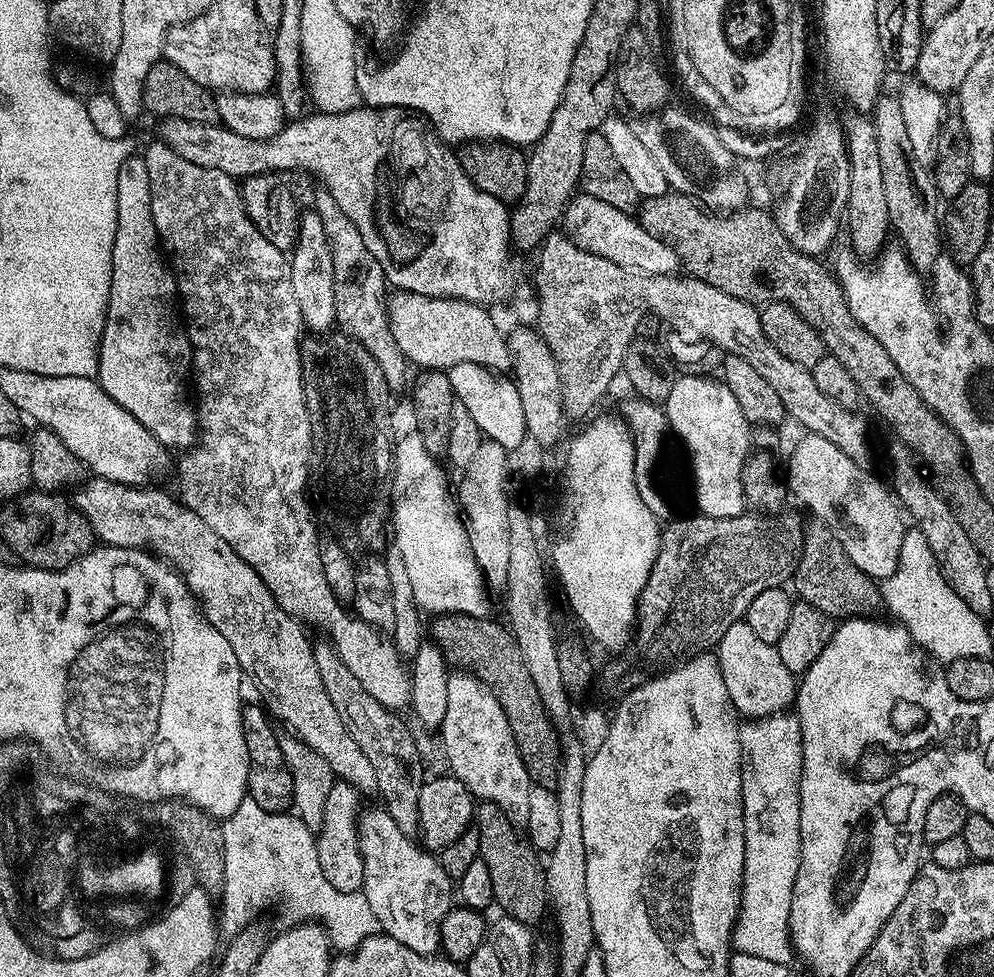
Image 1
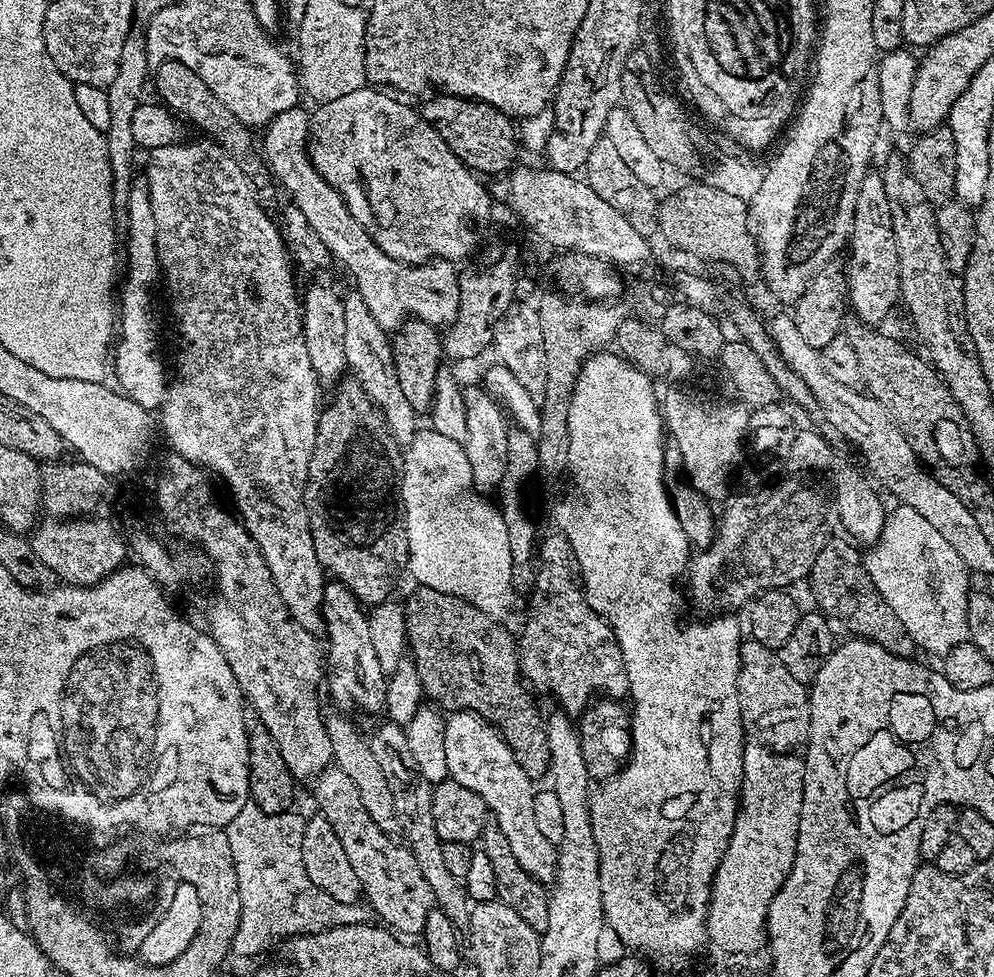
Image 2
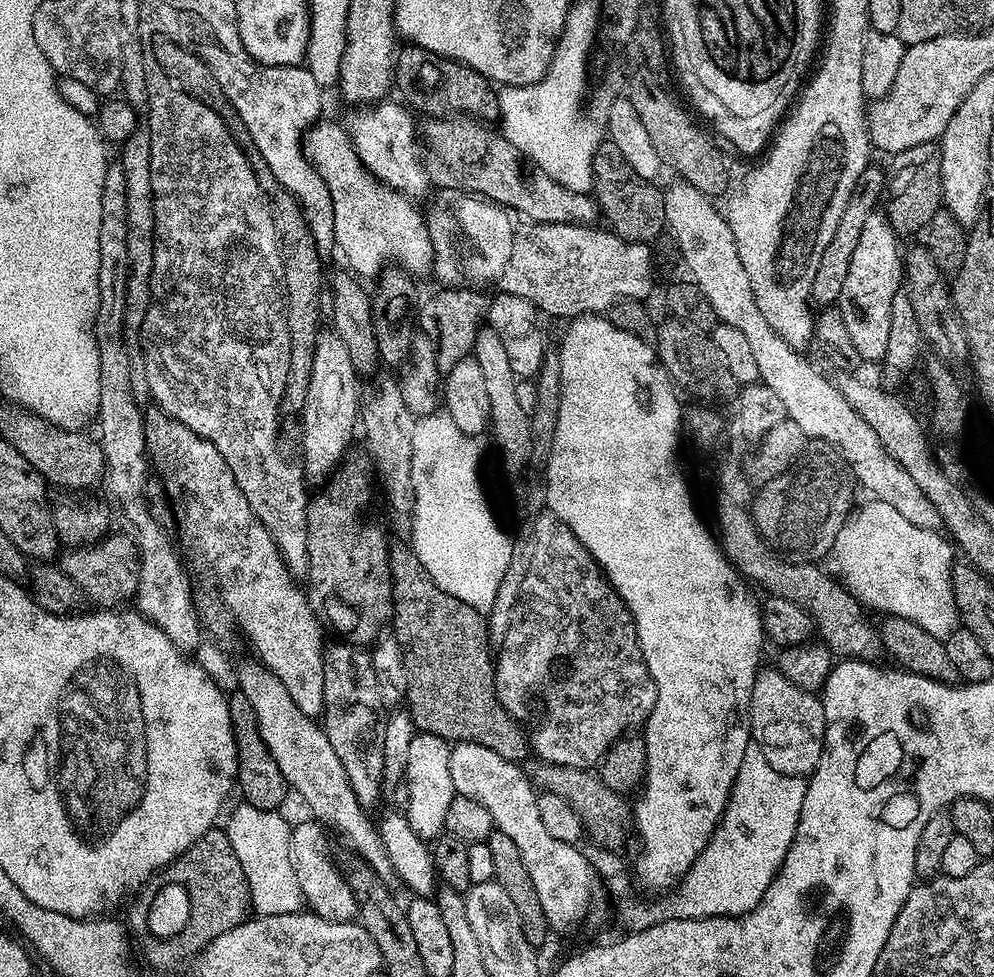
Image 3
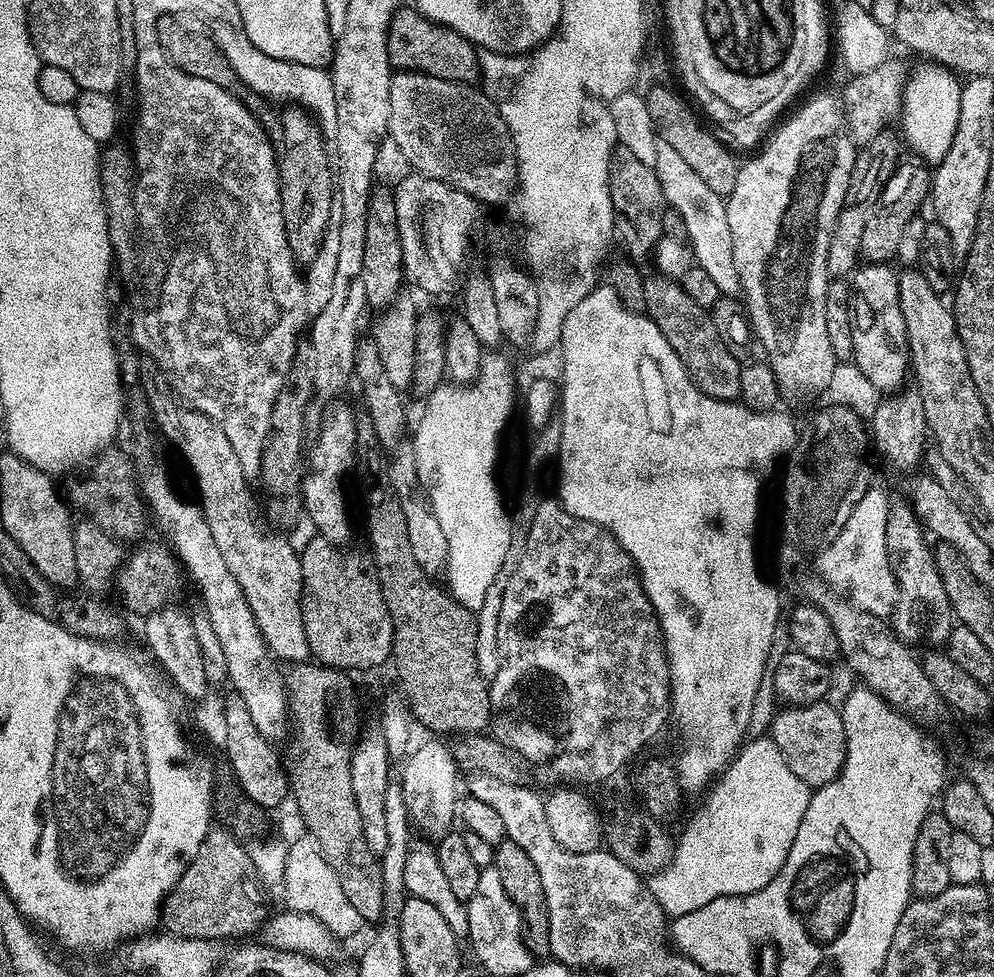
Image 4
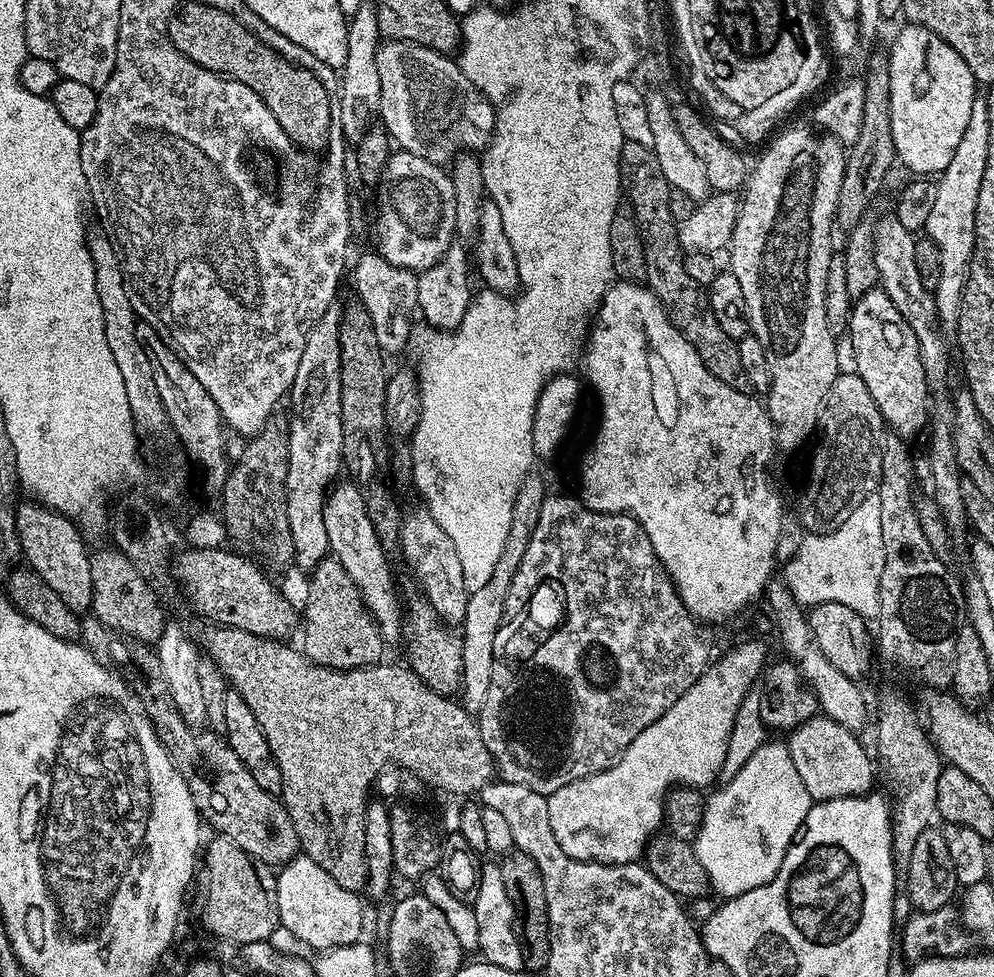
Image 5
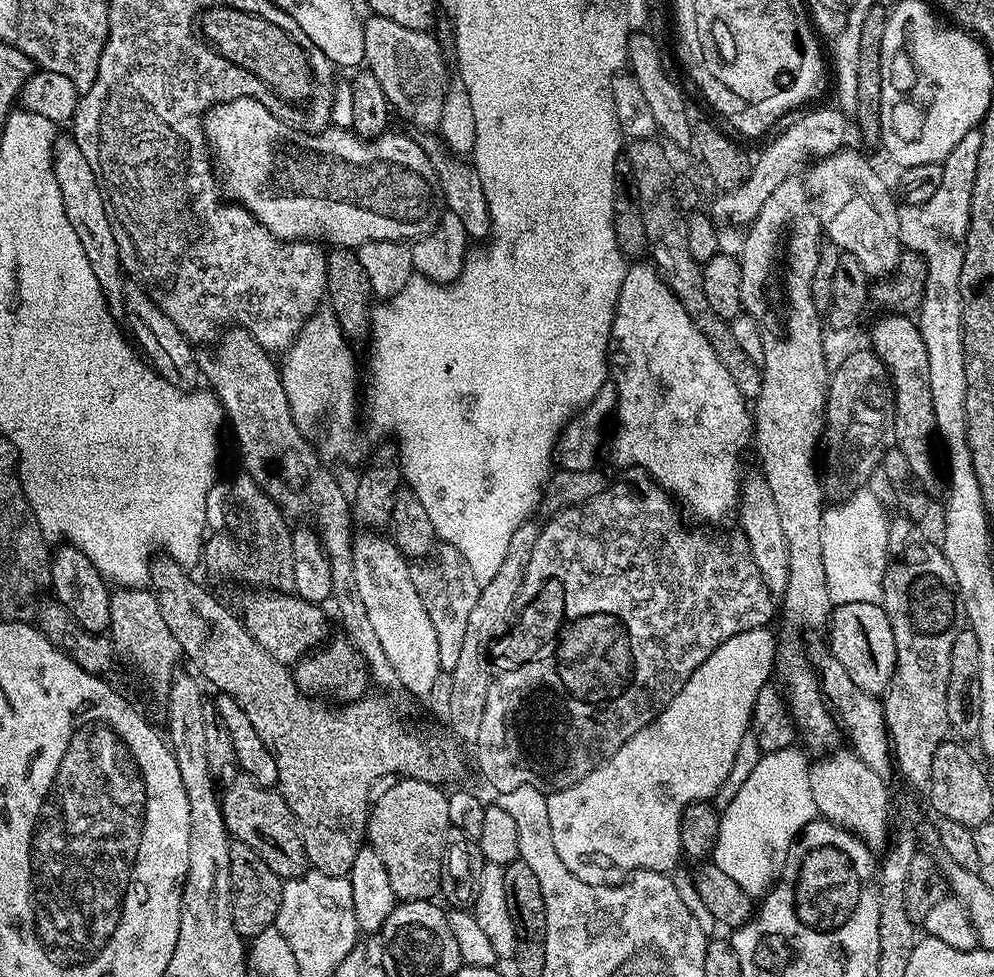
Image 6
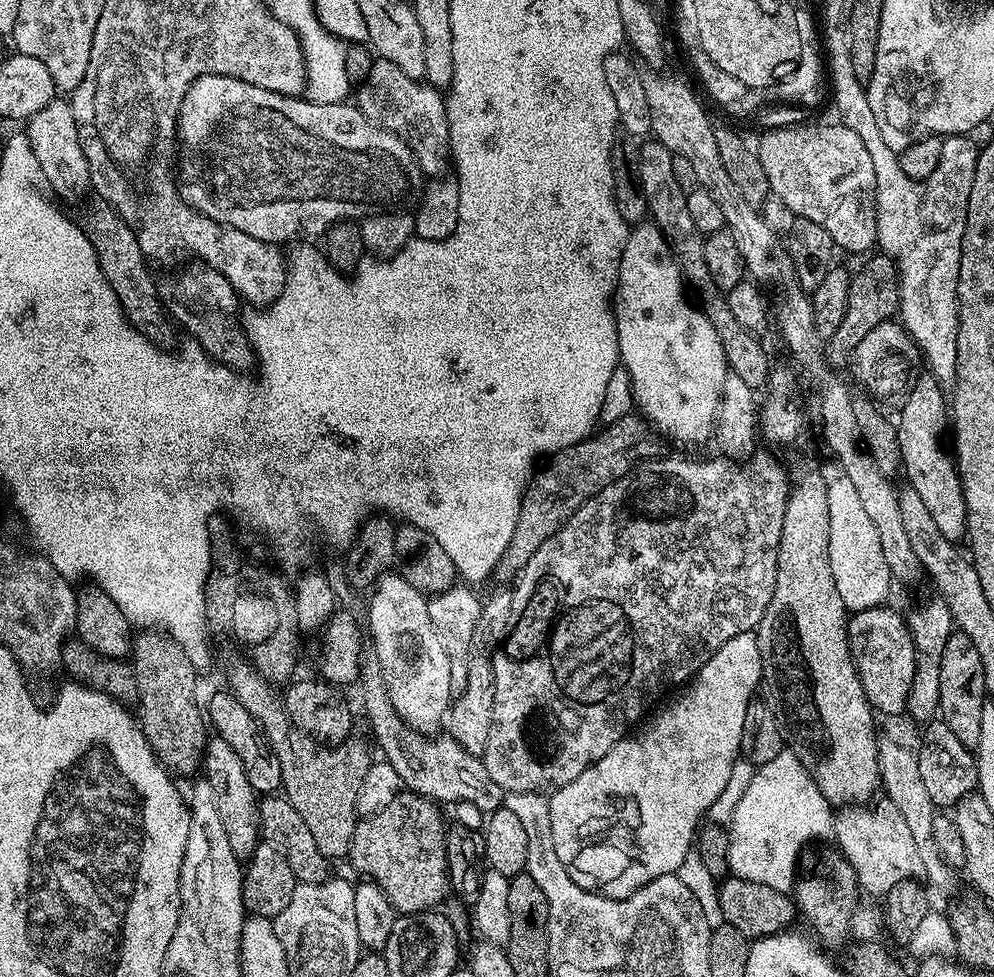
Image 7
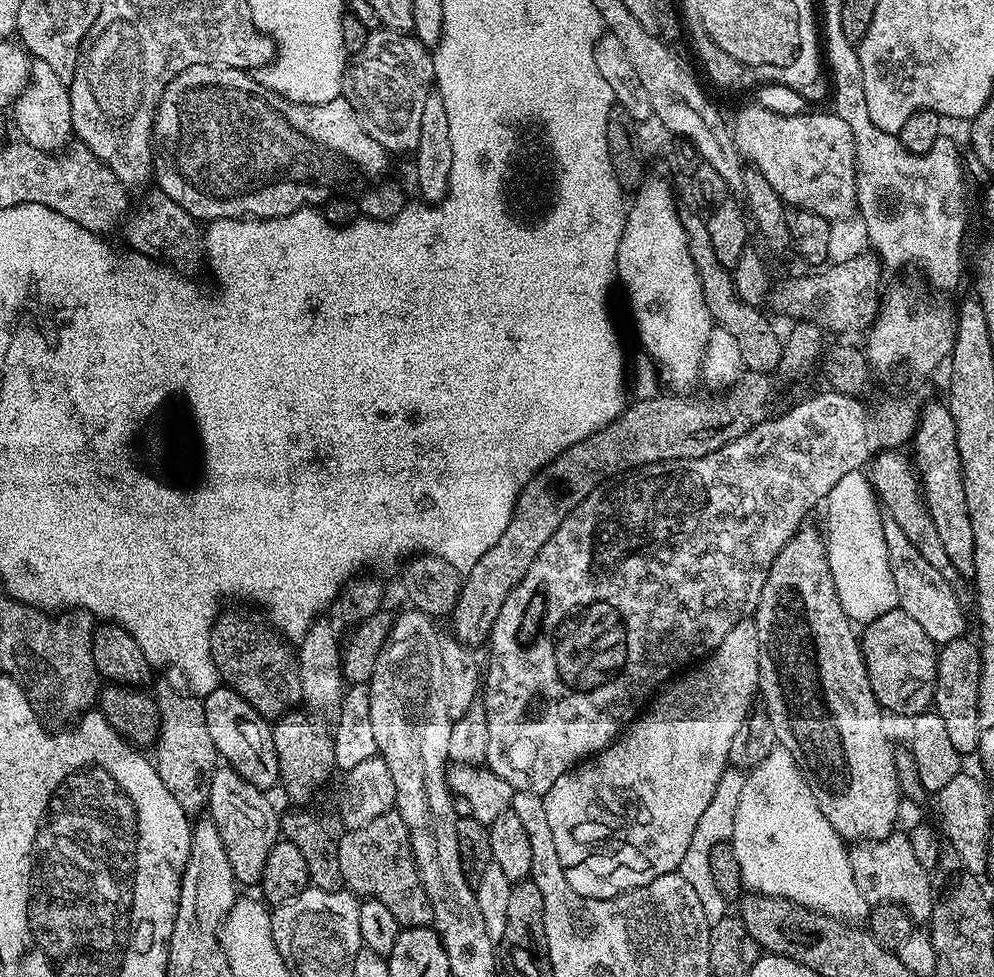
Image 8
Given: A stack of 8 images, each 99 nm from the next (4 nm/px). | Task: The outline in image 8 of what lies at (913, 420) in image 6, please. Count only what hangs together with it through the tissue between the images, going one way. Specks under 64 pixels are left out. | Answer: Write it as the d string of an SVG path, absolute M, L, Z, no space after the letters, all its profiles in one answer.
M925 403L921 407L910 452L914 457L914 471L919 479L923 504L938 530L947 557L960 578L974 577L974 530L970 527L970 510L966 510L966 486L962 478L962 462L958 458L958 434L947 403Z

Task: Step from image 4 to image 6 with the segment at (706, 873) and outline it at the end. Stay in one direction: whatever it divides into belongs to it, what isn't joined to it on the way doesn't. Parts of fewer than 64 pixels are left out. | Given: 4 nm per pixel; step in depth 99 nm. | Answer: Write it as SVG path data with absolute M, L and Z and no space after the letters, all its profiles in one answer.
M793 746L791 748L783 748L782 750L774 750L773 752L765 752L761 755L760 761L750 773L750 778L740 787L738 794L735 795L734 800L730 802L720 812L720 829L718 830L718 842L716 848L712 851L710 857L711 863L718 866L718 870L723 870L726 873L726 878L734 878L734 882L738 882L738 886L742 886L742 890L746 895L753 898L760 898L771 889L772 885L780 879L780 873L784 870L784 863L788 857L788 851L792 849L793 844L796 843L798 837L803 833L803 830L810 821L817 819L818 813L816 810L816 803L814 802L814 794L810 794L810 760L807 760L805 749L800 746Z

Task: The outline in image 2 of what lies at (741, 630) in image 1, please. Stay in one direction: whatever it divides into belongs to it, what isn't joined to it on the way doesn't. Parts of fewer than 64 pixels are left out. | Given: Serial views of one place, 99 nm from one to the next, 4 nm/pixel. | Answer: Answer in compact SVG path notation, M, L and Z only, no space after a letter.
M745 639L740 646L738 702L742 710L745 737L764 744L773 752L795 753L803 749L810 734L809 689L782 666L779 651L762 646L762 642Z

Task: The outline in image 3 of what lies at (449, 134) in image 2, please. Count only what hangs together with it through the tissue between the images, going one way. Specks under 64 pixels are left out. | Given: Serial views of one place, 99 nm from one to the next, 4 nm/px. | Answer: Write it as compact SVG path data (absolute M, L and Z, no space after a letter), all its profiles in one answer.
M404 46L395 53L394 84L406 95L416 96L411 107L428 112L424 114L431 114L436 118L445 114L463 114L481 122L499 121L500 97L492 81L478 74L473 68L467 68L455 60L445 60L443 56L436 56L424 48Z

